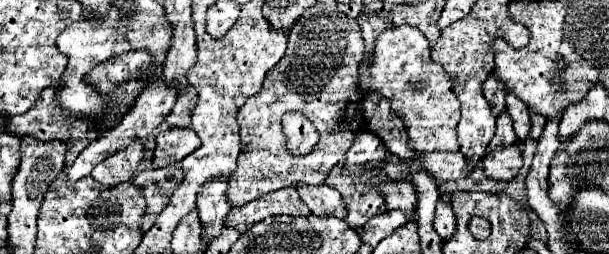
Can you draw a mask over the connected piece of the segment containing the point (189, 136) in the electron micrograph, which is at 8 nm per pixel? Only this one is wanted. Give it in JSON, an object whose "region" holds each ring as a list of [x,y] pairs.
{"region":[[[164,128],[156,136],[156,148],[152,156],[152,166],[170,166],[166,158],[172,162],[180,162],[184,156],[194,152],[200,146],[200,138],[192,128]]]}

